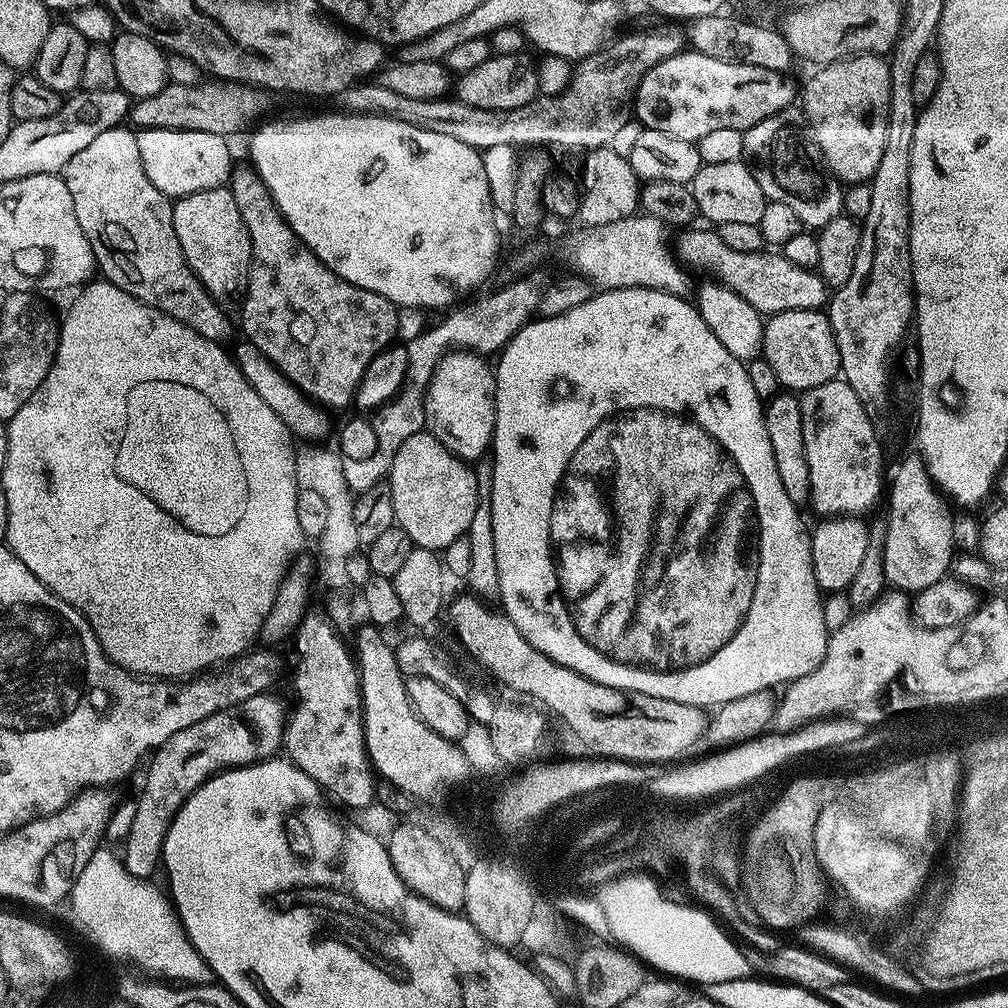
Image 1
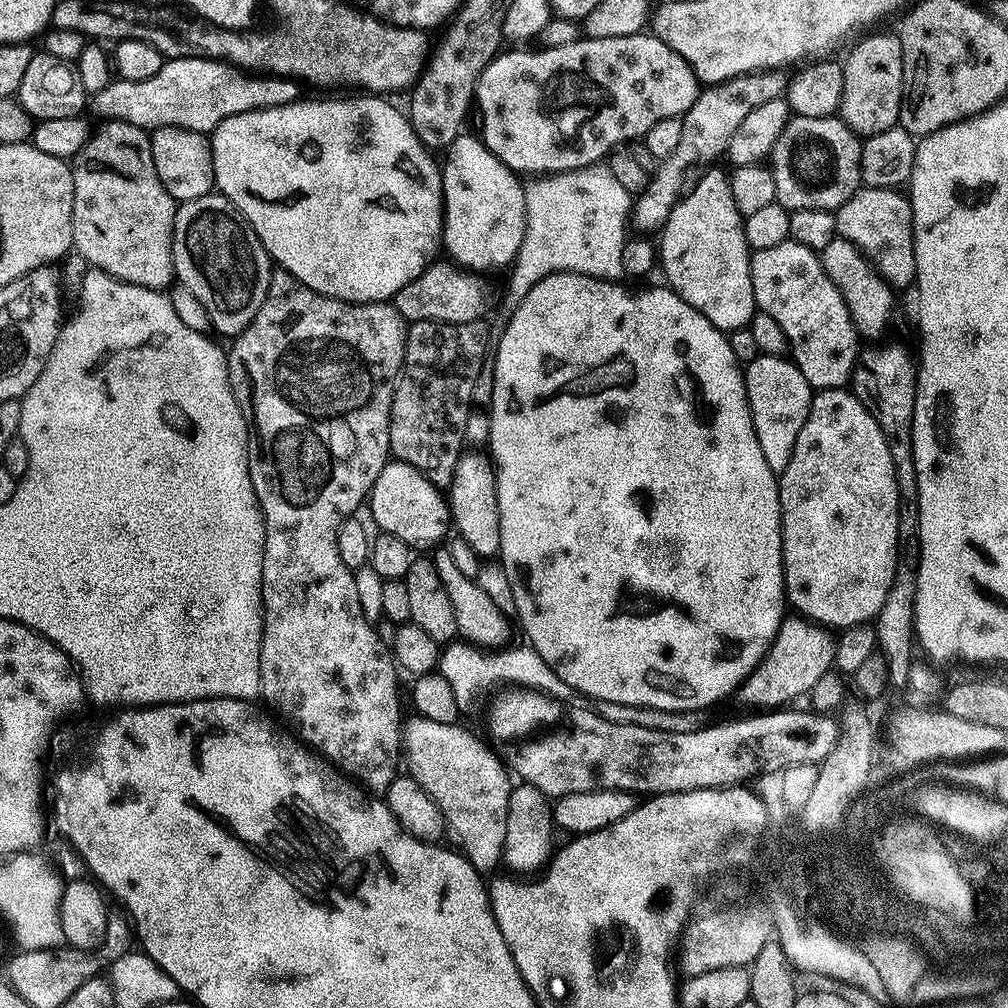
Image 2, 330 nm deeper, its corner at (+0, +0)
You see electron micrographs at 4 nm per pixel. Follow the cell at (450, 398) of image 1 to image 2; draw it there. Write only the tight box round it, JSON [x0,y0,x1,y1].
[446,450,500,558]

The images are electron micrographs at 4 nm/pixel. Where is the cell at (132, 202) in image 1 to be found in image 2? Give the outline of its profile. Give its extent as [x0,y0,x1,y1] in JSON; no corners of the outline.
[70,120,178,289]

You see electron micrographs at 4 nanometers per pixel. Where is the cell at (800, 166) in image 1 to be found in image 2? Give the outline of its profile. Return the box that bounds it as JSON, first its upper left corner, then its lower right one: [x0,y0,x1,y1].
[770,115,862,212]

